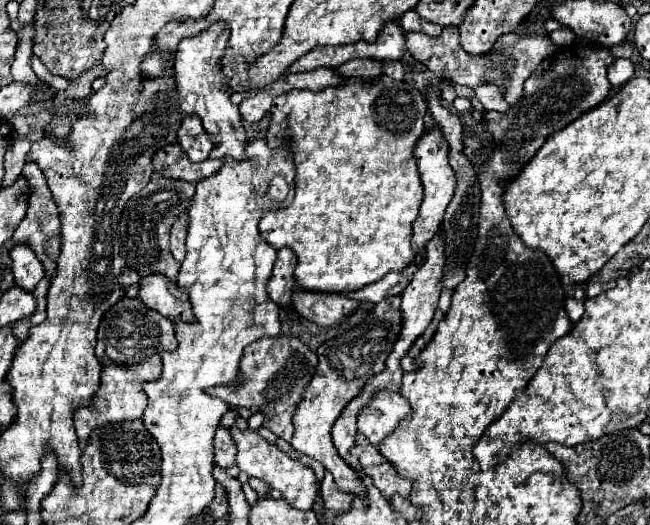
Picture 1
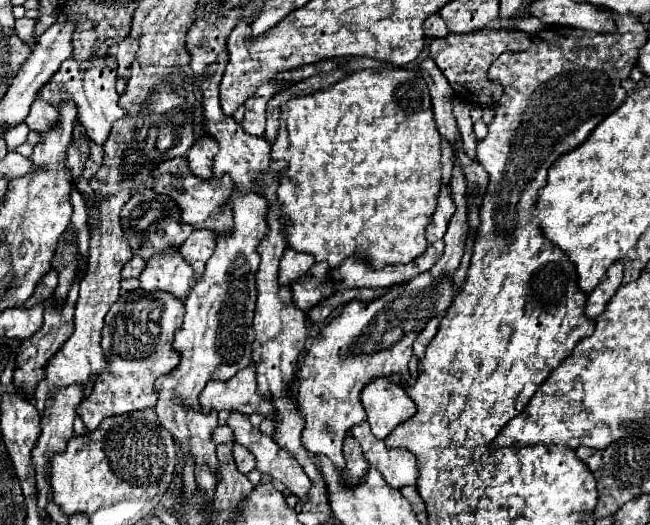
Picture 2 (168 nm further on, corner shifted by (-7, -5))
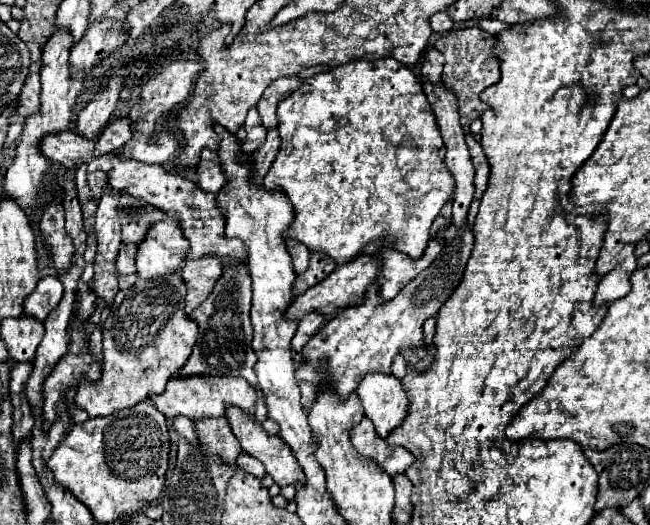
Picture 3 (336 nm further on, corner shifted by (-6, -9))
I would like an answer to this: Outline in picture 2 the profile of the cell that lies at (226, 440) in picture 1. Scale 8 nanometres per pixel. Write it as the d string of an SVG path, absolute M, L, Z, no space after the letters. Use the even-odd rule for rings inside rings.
M238 443L234 445L234 461L238 465L238 471L244 475L248 475L256 467L256 457L246 447L242 447Z

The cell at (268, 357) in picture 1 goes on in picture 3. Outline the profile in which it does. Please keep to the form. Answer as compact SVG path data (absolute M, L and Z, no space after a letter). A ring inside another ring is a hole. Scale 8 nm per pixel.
M189 377L189 379L169 379L167 389L161 395L151 395L155 407L167 417L175 419L177 415L185 415L189 419L209 419L209 417L223 417L229 405L239 407L247 415L255 413L257 403L257 389L245 381L243 377Z

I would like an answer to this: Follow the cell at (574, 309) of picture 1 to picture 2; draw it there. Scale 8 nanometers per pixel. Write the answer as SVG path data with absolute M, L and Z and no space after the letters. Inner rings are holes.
M622 261L614 263L608 269L608 277L606 281L600 283L600 287L596 287L590 295L588 295L588 303L586 303L586 315L596 319L598 315L604 313L606 305L610 303L610 299L614 297L614 293L618 291L618 287L622 285Z

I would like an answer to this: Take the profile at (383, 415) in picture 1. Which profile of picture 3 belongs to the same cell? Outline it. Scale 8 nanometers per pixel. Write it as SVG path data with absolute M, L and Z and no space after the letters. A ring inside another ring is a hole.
M365 375L355 393L365 409L365 415L373 421L375 431L381 439L385 439L395 427L399 427L409 413L407 391L393 375Z

